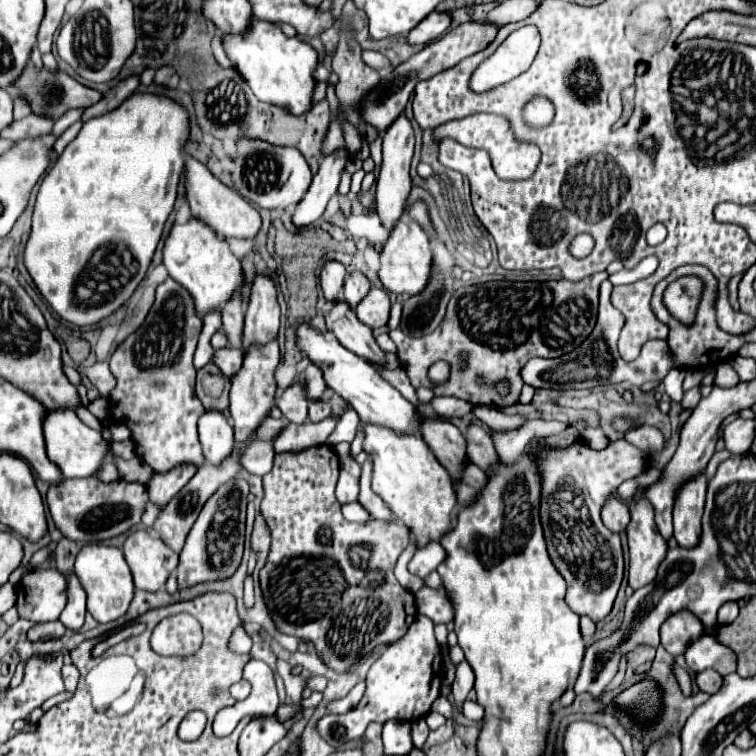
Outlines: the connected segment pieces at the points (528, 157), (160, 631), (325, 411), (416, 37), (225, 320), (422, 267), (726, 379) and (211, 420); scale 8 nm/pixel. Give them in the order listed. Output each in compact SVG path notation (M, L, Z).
M470 115L458 121L450 121L442 125L442 129L434 129L434 137L438 141L442 137L450 137L464 147L476 147L476 149L490 151L494 171L502 179L528 179L540 161L540 149L534 143L518 141L508 119L500 115Z
M186 613L162 619L152 633L152 649L162 655L192 653L202 643L202 629L198 621Z
M322 401L322 405L308 405L308 417L312 423L320 423L322 419L332 417L332 409L326 405L326 401Z
M430 13L426 19L422 19L406 37L410 45L426 45L434 39L438 39L446 29L450 27L450 17L446 13Z
M234 295L228 303L222 305L222 329L230 341L230 347L242 347L242 327L244 327L242 297Z
M402 217L402 221L394 225L394 233L390 233L386 247L380 253L380 273L378 275L380 275L384 289L396 295L400 293L418 295L426 289L430 281L430 271L432 271L432 249L430 249L428 235L416 221Z
M730 363L718 365L718 371L716 371L716 385L718 387L734 387L734 385L738 385L738 381L740 381L740 377L732 369Z
M204 411L204 415L198 419L198 431L206 461L218 465L222 459L232 455L232 427L220 411Z

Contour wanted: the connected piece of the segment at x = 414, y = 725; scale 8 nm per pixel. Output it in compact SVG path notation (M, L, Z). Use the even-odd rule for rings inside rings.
M416 719L410 723L410 729L412 729L412 743L414 745L424 745L426 743L426 737L428 737L428 727L424 723L424 719Z

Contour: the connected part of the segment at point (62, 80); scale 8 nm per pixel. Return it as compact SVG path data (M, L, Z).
M28 63L24 67L22 75L14 81L14 85L10 85L10 93L26 99L28 105L32 107L32 113L50 117L54 121L60 119L68 109L86 109L104 97L100 91L94 91L94 89L78 83L76 79L72 79L62 69L56 69L56 71L46 69L46 67L38 69L38 67L34 67L34 63Z

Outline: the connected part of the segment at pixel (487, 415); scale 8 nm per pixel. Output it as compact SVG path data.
M474 407L470 411L470 419L474 419L474 421L480 419L482 423L486 423L494 431L518 429L524 423L524 419L520 415L508 415L508 413L502 413L498 409L490 409L490 407Z

